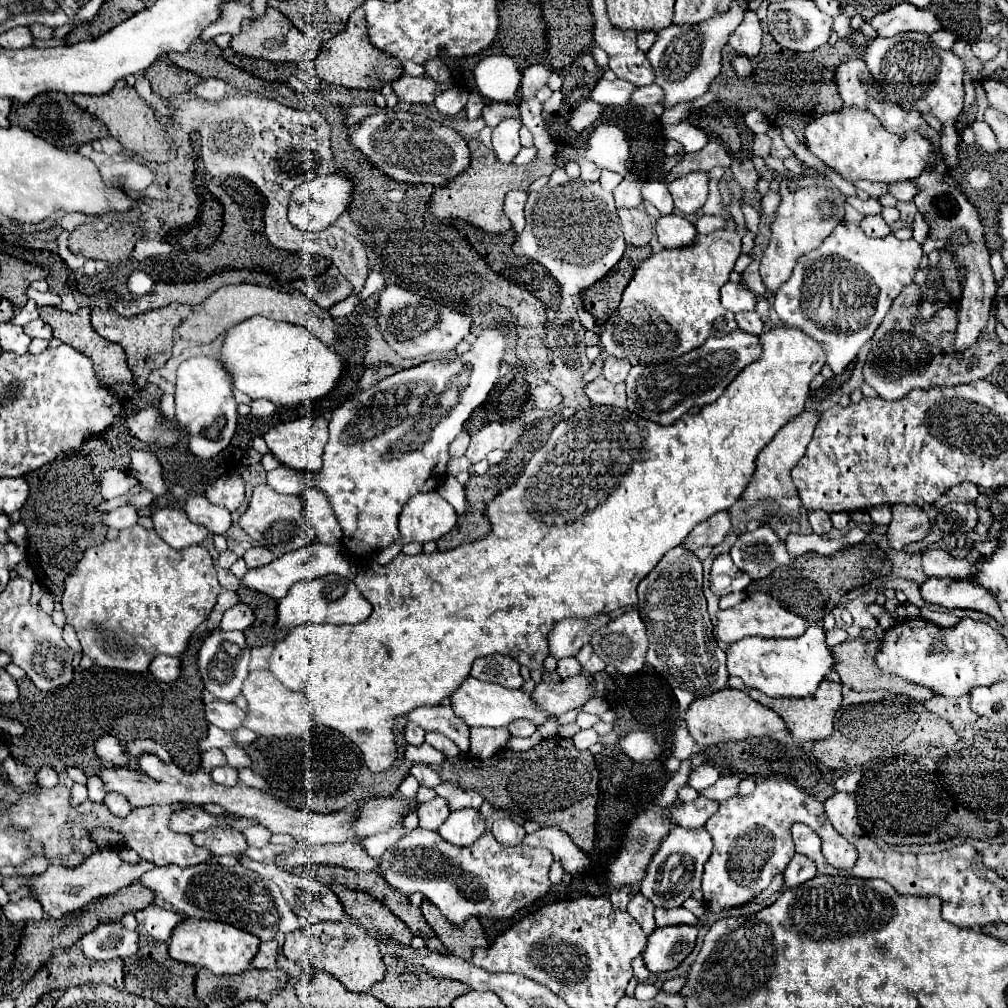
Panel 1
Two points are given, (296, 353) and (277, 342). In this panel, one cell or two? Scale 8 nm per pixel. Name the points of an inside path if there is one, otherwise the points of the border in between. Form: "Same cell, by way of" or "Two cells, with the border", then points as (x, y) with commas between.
Same cell, by way of (292, 355)

